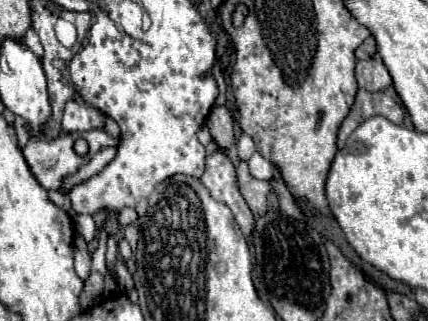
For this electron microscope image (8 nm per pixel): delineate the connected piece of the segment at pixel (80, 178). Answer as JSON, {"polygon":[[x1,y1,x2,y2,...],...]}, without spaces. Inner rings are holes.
{"polygon":[[107,146,107,148,101,148,87,164,83,164,75,174,69,174,61,180,61,192,69,192,73,186,77,184,83,184,87,182,91,176,99,174,113,158,115,158,115,152,117,148,115,146]]}

